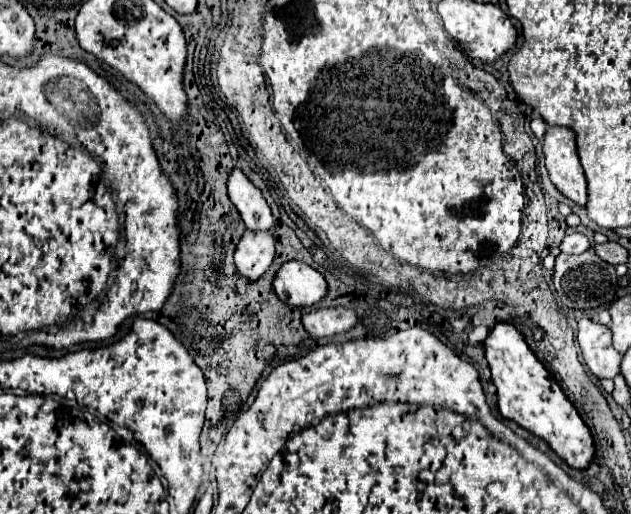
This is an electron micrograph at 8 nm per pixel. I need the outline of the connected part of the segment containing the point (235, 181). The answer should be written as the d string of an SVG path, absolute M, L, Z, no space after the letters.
M235 168L227 182L229 198L237 206L247 230L251 232L273 232L275 218L269 204L265 202L261 190L239 170Z

